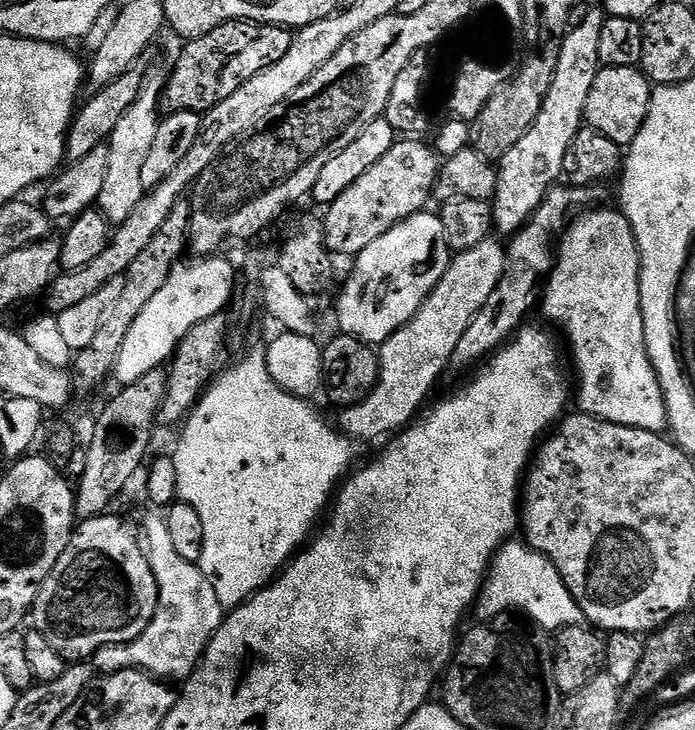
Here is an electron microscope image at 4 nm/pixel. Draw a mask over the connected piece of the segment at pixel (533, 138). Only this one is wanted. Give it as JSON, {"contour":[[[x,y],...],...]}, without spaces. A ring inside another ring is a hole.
{"contour":[[[599,6],[589,7],[586,18],[582,18],[582,22],[572,24],[564,33],[564,39],[560,42],[556,73],[550,82],[550,90],[538,110],[538,118],[534,118],[534,126],[530,126],[530,130],[526,130],[526,134],[522,134],[521,140],[511,150],[506,150],[504,157],[498,161],[496,169],[498,186],[490,203],[492,206],[492,227],[497,233],[501,232],[501,234],[499,233],[501,237],[511,238],[518,230],[522,230],[522,226],[526,226],[526,222],[532,217],[534,210],[538,210],[542,198],[546,198],[546,194],[551,188],[557,187],[559,180],[556,179],[560,175],[562,177],[565,175],[572,143],[585,123],[586,98],[590,98],[590,89],[594,87],[594,78],[602,67],[598,58],[598,41],[605,19],[606,13],[603,8]]]}

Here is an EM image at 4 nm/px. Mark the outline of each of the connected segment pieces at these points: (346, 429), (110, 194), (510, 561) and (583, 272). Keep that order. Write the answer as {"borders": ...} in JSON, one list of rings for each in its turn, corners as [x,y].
{"borders":[[[[489,238],[478,242],[478,246],[474,246],[474,250],[455,253],[448,261],[446,274],[442,274],[438,286],[428,295],[427,302],[421,306],[418,314],[414,314],[414,318],[410,318],[410,322],[406,322],[406,326],[402,326],[394,334],[390,334],[390,338],[386,338],[383,344],[379,345],[380,373],[372,388],[372,393],[362,402],[345,408],[339,413],[338,427],[345,436],[356,442],[376,440],[379,436],[388,438],[407,428],[413,420],[417,419],[418,413],[425,407],[424,399],[431,394],[432,387],[440,380],[440,375],[446,370],[449,371],[454,346],[458,346],[462,334],[466,334],[466,326],[470,326],[474,314],[478,314],[478,310],[482,310],[482,306],[486,306],[490,294],[494,294],[494,286],[498,286],[498,282],[502,278],[506,248],[503,243],[499,244],[499,242],[501,243],[499,239]]],[[[156,72],[144,76],[144,87],[140,89],[138,98],[126,110],[126,114],[122,114],[118,126],[114,126],[114,134],[106,141],[110,150],[110,166],[106,169],[106,182],[102,185],[98,208],[113,226],[123,224],[124,219],[134,211],[134,206],[138,206],[144,197],[146,189],[142,186],[142,166],[146,162],[146,154],[150,154],[154,134],[158,134],[162,119],[164,81],[165,77]]],[[[520,538],[505,540],[502,547],[496,551],[496,559],[492,561],[486,573],[486,579],[474,605],[474,616],[476,612],[477,621],[487,622],[495,616],[511,613],[511,608],[517,608],[520,611],[517,613],[531,620],[537,629],[559,630],[585,623],[578,602],[574,602],[570,590],[566,590],[562,574],[558,574],[558,570],[544,555],[529,548]]],[[[599,208],[581,211],[559,237],[552,274],[542,297],[542,309],[549,320],[547,323],[553,329],[561,328],[568,339],[572,364],[580,379],[579,411],[585,416],[609,420],[612,424],[663,433],[668,428],[668,411],[660,379],[646,350],[640,297],[640,251],[634,230],[624,213]]]]}

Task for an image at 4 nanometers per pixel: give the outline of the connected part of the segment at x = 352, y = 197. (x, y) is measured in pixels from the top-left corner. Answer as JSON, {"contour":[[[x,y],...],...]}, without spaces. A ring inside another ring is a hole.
{"contour":[[[397,139],[395,146],[386,150],[383,158],[378,158],[346,194],[327,205],[325,212],[328,213],[322,216],[322,223],[324,244],[329,252],[337,257],[355,258],[370,242],[382,238],[386,230],[429,207],[428,199],[433,199],[442,160],[431,143],[423,144],[420,140],[423,139]]]}

